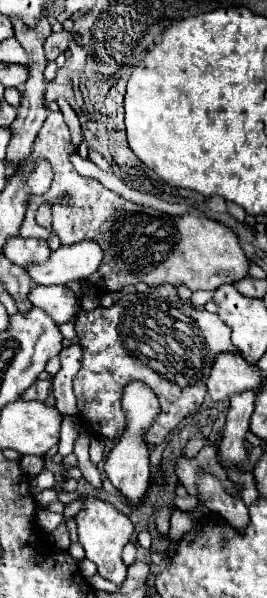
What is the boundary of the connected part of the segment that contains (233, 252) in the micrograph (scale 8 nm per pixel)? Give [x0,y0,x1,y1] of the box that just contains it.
[19,112,249,294]

